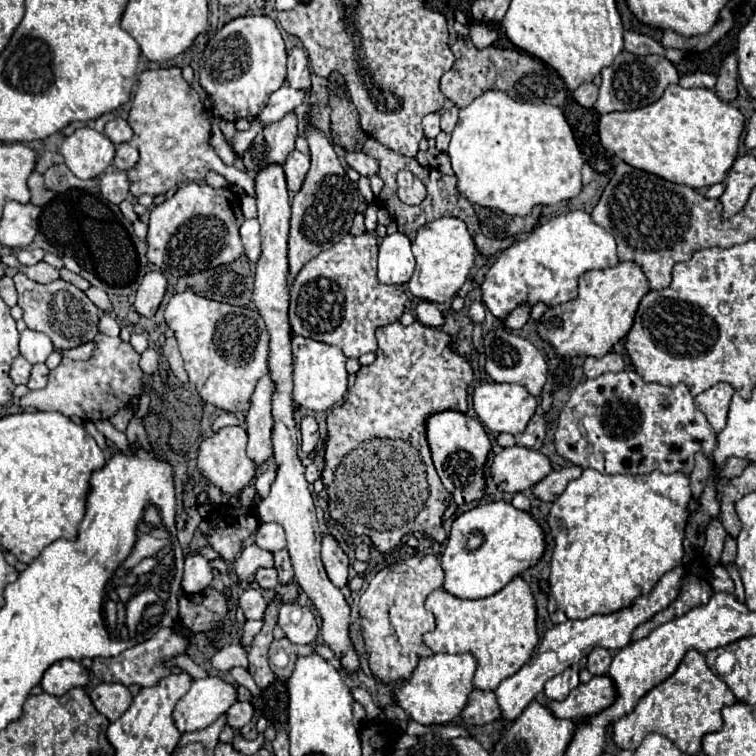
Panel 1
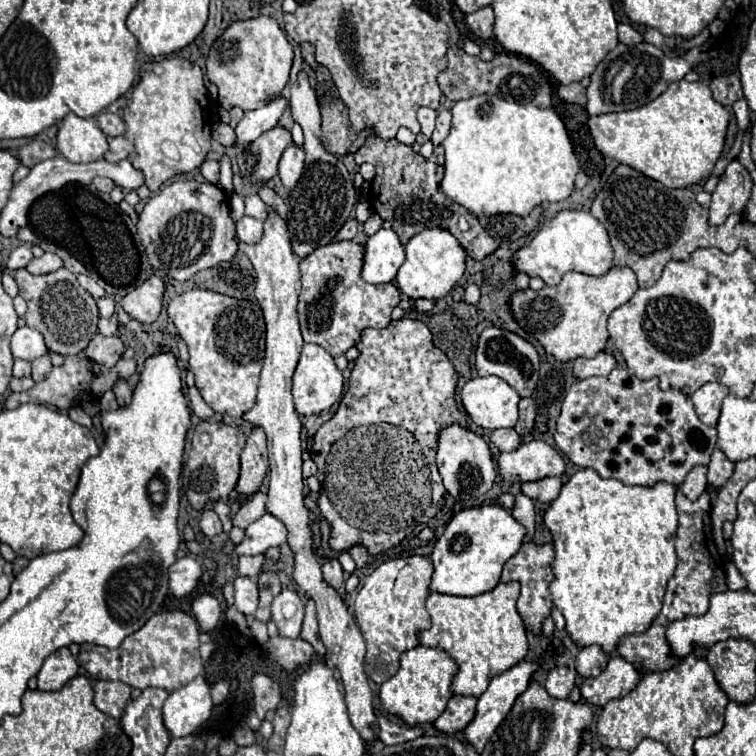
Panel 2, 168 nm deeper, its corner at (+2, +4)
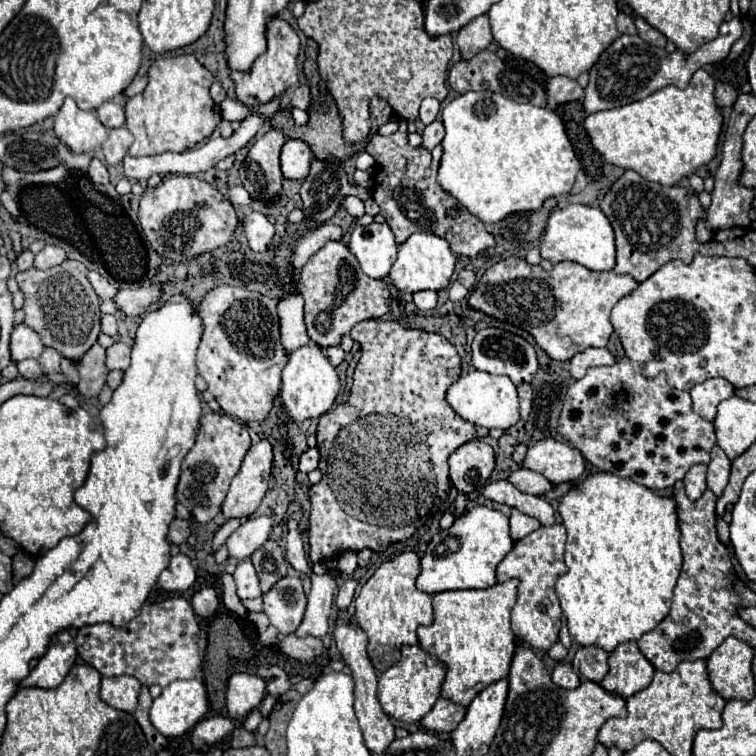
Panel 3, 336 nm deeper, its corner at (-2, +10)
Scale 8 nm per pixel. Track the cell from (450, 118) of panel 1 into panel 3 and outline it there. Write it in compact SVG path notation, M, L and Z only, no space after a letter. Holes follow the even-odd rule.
M434 120L430 126L426 126L426 130L422 132L422 138L424 138L422 146L426 150L432 150L436 144L440 144L442 138L444 138L444 124L442 124L442 120Z

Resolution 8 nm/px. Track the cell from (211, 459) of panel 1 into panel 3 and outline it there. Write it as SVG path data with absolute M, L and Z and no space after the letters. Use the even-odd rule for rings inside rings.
M208 412L200 418L200 430L196 444L182 460L182 476L178 482L176 498L182 502L198 522L210 522L218 512L228 494L232 478L238 474L244 454L250 448L248 426L226 416Z

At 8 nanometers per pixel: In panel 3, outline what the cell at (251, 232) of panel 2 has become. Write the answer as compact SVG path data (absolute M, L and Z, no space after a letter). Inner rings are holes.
M250 212L248 218L244 220L244 230L252 250L256 252L268 250L274 236L274 226L268 222L268 218L262 212Z

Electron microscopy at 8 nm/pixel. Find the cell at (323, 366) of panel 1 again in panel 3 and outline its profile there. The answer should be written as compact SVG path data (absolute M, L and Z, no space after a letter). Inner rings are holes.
M306 344L298 348L286 368L282 370L282 390L280 398L284 400L284 412L294 420L302 422L306 418L320 418L324 412L328 412L340 392L340 378L336 368L326 358L324 350L318 344Z

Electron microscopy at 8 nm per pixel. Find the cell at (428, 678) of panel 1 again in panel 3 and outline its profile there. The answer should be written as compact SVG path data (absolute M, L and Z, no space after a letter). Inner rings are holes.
M418 644L416 646L402 646L402 658L398 664L388 668L378 680L378 700L382 710L400 720L400 722L420 722L436 704L440 696L440 688L446 678L446 666L440 658L424 652Z

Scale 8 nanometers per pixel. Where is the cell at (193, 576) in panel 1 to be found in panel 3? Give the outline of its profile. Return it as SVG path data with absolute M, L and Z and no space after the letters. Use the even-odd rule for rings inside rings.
M176 554L170 560L170 566L160 574L158 586L170 592L188 590L196 582L196 570L186 554Z

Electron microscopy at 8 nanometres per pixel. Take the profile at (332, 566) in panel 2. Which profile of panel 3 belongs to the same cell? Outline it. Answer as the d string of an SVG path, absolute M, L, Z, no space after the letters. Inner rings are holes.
M308 574L312 580L312 592L308 596L308 606L306 606L306 614L304 620L300 624L300 628L296 630L296 636L326 636L328 634L328 620L330 620L330 610L334 604L334 592L338 588L336 578L332 574Z

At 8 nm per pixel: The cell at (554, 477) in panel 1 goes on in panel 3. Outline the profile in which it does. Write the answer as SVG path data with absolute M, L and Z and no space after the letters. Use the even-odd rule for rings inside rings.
M520 468L516 472L512 472L512 476L508 478L518 490L526 492L526 494L534 494L534 496L544 496L546 492L550 492L554 488L554 484L550 480L546 480L542 474L532 472L528 468Z

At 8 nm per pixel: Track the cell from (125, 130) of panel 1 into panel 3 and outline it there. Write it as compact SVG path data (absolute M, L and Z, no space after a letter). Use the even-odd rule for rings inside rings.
M104 102L98 110L96 110L100 122L106 126L106 128L120 128L124 126L126 122L126 116L124 116L124 108L114 104L114 102Z

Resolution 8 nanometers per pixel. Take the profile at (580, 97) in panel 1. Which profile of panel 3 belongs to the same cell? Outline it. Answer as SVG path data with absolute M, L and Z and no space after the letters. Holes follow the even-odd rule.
M554 76L548 80L548 106L556 108L558 104L572 102L572 100L582 100L584 98L584 88L566 76Z

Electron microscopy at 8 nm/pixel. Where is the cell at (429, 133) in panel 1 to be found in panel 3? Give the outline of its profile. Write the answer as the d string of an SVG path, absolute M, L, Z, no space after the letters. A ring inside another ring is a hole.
M424 98L420 106L420 120L424 124L432 124L440 112L440 102L436 98Z

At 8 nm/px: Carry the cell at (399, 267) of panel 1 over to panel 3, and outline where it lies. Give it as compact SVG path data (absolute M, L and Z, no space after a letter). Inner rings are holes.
M376 222L366 228L356 226L348 246L358 258L362 272L370 278L386 278L398 254L398 244L390 226Z

